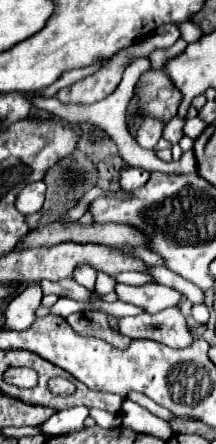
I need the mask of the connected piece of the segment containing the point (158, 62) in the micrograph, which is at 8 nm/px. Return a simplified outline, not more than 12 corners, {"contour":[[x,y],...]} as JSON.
{"contour":[[179,39],[169,49],[149,55],[151,69],[161,71],[169,59],[183,53],[187,43]]}

